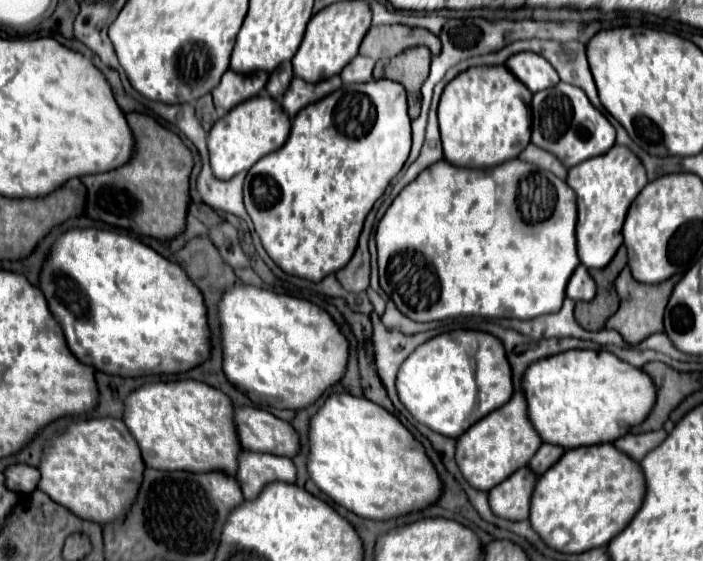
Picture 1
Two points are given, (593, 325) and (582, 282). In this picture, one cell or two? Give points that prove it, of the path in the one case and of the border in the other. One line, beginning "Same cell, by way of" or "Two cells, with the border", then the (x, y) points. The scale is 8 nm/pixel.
Two cells, with the border (576, 302), (592, 301), (592, 299), (595, 297), (597, 285), (595, 284), (594, 278), (591, 276), (589, 270)

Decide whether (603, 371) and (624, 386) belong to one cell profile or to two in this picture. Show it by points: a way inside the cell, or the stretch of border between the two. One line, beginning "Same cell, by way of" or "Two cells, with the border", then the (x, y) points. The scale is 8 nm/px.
Same cell, by way of (616, 373)

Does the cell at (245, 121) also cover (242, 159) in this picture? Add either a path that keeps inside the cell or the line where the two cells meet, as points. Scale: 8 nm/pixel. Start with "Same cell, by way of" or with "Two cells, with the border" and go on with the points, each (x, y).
Same cell, by way of (243, 141)

